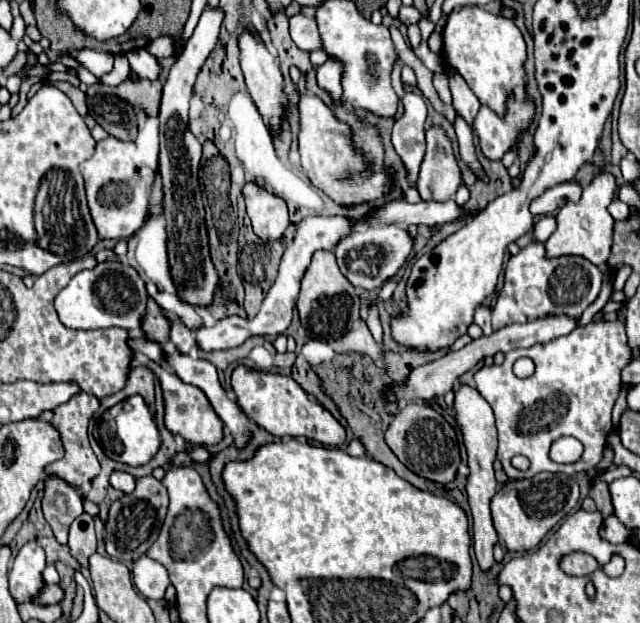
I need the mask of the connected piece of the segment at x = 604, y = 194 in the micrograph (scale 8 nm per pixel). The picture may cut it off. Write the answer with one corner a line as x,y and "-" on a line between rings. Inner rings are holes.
601,170
599,174
593,176
593,180
583,188
581,200
579,202
569,202
565,204
559,214
557,214
557,230
553,236
545,242
547,246
547,256
557,258
557,256
569,256
577,254
593,262
595,266
605,266
611,254
611,244
613,244
613,224
615,220
607,212
607,206
613,202
617,192
617,182
615,178

